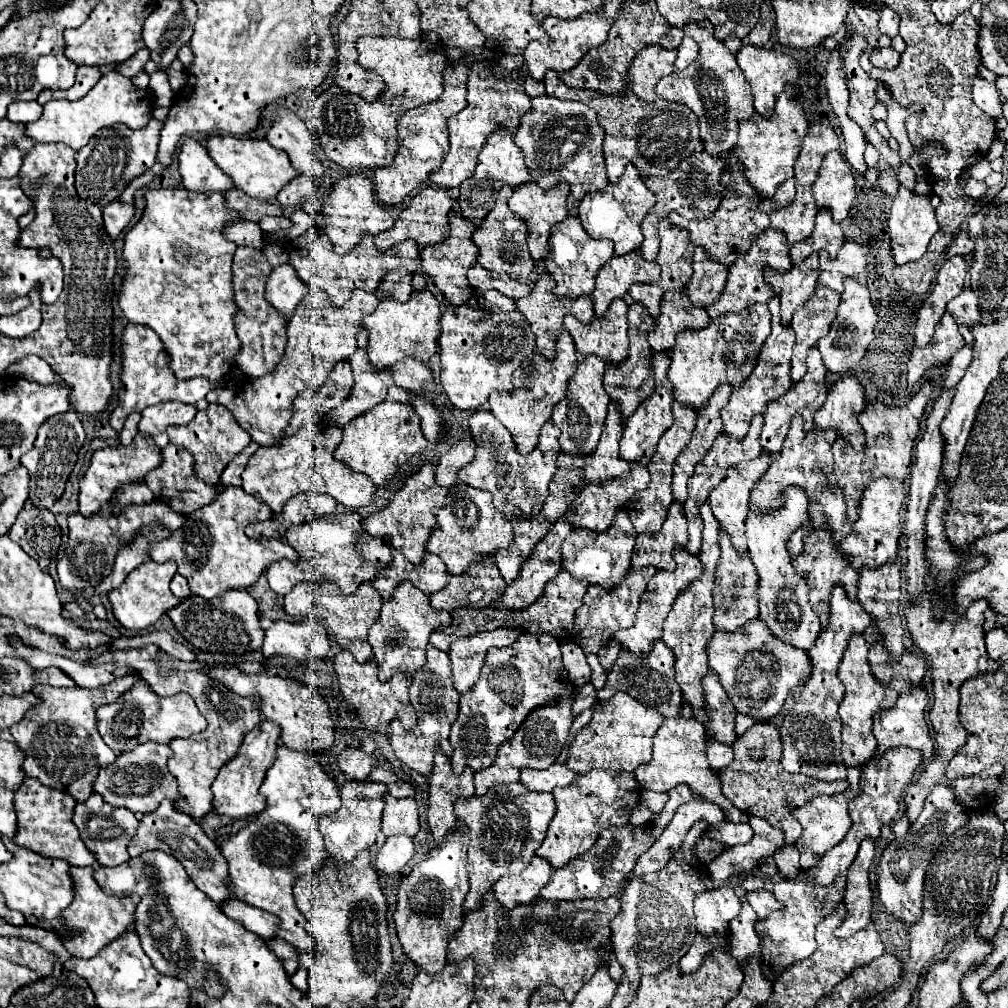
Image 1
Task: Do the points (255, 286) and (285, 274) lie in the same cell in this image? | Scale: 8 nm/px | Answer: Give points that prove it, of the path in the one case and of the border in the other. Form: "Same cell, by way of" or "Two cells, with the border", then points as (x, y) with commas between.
Two cells, with the border (272, 268), (272, 272), (266, 281), (265, 298), (269, 304), (273, 305), (275, 310), (278, 310), (288, 319)

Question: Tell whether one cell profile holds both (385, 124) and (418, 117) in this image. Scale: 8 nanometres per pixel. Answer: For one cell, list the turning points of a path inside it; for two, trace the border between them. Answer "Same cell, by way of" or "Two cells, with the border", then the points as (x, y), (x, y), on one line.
Two cells, with the border (372, 170), (376, 167), (389, 167), (393, 163), (398, 150), (398, 119), (406, 111), (441, 98), (444, 92), (443, 72), (445, 69)

